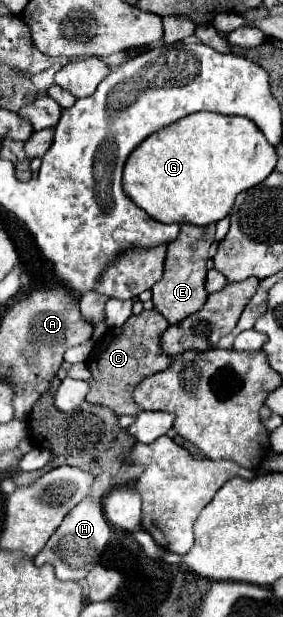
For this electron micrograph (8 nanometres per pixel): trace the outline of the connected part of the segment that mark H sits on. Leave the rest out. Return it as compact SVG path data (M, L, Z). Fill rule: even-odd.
M102 472L96 476L92 490L98 490L98 496L88 496L82 504L78 504L70 514L66 514L64 522L60 528L50 536L46 546L34 556L34 564L52 564L56 570L58 580L82 580L98 562L104 546L108 544L110 538L110 524L104 518L102 506L100 506L100 496L108 492L110 488L110 472Z

